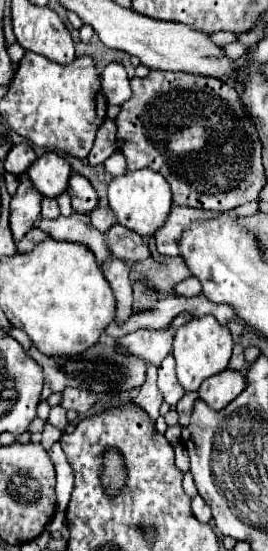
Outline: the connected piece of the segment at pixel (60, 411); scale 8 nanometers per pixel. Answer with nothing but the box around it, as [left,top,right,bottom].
[47,405,67,429]

